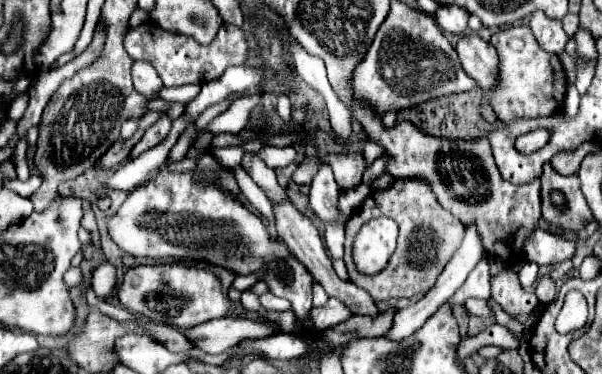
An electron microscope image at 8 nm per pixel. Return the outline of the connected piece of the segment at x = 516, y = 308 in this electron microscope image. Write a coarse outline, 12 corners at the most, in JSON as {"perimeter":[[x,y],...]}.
{"perimeter":[[511,268],[491,278],[491,296],[517,320],[539,306]]}

